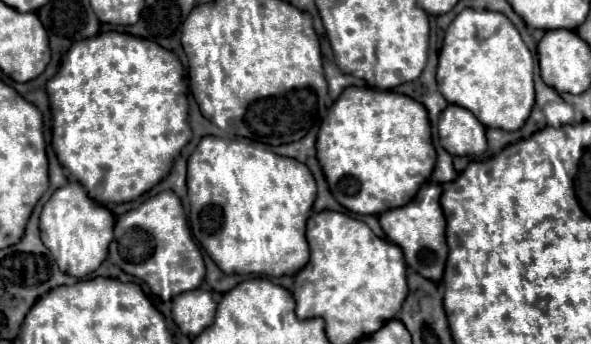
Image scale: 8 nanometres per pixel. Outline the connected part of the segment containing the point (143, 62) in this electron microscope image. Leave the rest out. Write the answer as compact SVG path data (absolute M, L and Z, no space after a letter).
M120 32L74 42L66 52L58 74L48 80L52 112L52 148L58 162L90 192L98 204L132 202L154 188L172 168L184 144L192 138L188 126L188 86L178 56L160 44Z

